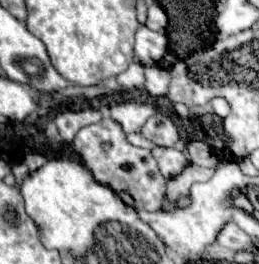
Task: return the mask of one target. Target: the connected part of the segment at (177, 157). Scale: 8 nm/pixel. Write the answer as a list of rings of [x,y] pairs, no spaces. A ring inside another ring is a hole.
[[[155,147],[155,149],[153,149],[153,155],[157,157],[159,169],[161,169],[161,173],[163,173],[165,179],[173,179],[173,177],[177,177],[177,175],[189,165],[187,157],[185,157],[181,151],[173,149],[173,147],[171,147],[171,149]]]

